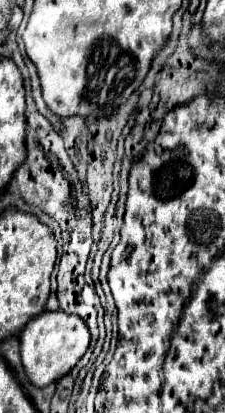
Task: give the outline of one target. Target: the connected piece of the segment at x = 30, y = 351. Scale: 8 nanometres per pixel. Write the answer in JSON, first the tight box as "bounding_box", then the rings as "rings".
{"bounding_box":[20,312,90,388],"rings":[[[42,312],[40,316],[32,318],[20,334],[20,356],[30,382],[38,388],[48,386],[68,374],[76,362],[84,356],[90,344],[90,330],[80,316],[58,312]]]}

